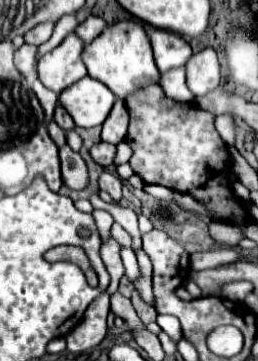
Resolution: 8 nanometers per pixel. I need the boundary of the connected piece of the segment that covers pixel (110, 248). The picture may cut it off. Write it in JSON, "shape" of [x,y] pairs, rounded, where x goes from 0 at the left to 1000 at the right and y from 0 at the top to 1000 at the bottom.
{"shape":[[[426,665],[426,670],[395,676],[388,704],[395,704],[395,720],[403,720],[426,765],[434,765],[434,781],[426,781],[419,803],[411,803],[411,809],[434,820],[434,814],[457,803],[465,770],[481,765],[481,731],[473,731],[473,720],[465,720],[465,676],[457,676],[450,665]]]}

